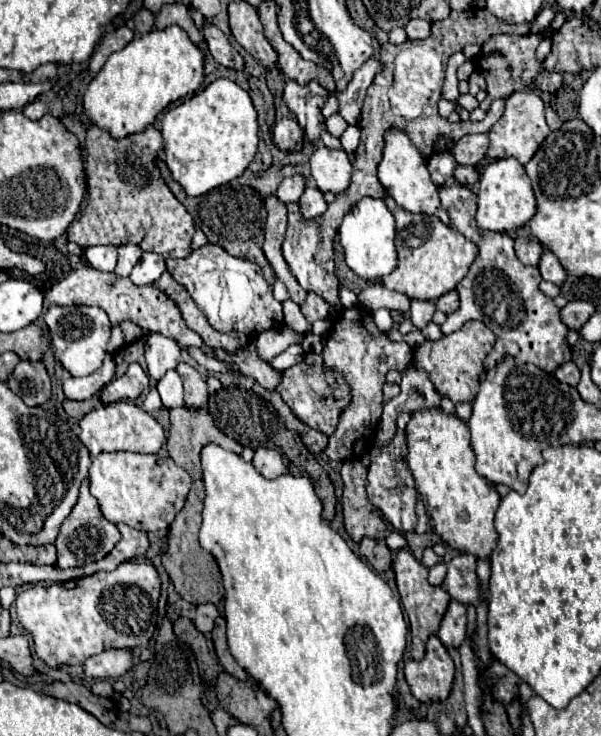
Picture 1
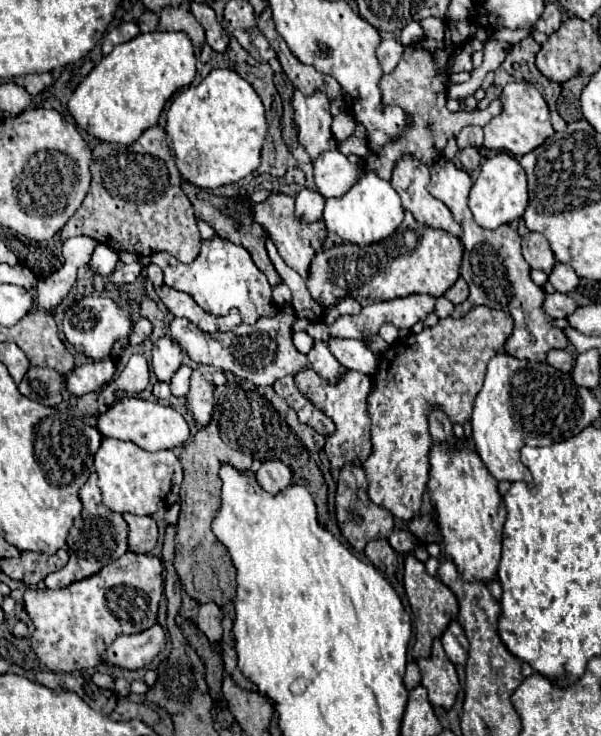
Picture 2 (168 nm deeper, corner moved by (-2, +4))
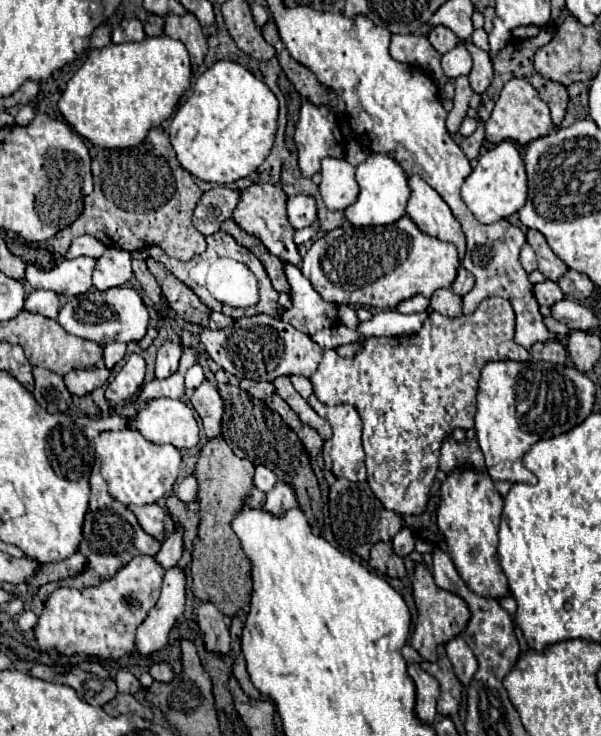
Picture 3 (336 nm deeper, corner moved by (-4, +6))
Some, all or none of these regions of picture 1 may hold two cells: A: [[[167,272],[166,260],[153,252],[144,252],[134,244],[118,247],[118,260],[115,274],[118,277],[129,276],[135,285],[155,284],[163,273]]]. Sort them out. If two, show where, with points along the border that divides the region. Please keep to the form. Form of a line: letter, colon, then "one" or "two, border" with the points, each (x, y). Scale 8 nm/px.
A: two, border (143, 251), (136, 263), (129, 275)

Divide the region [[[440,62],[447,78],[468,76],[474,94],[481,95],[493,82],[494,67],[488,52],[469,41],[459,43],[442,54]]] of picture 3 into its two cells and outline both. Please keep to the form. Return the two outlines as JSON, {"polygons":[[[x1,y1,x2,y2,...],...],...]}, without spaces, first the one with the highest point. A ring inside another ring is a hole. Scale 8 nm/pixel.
{"polygons":[[[466,41,464,44,472,57,472,68,468,75,468,81,474,94,481,95,494,79,492,59,487,51,482,51,473,43]],[[463,43,457,44,445,54,442,54,441,67,447,78,468,76,472,68,472,57]]]}

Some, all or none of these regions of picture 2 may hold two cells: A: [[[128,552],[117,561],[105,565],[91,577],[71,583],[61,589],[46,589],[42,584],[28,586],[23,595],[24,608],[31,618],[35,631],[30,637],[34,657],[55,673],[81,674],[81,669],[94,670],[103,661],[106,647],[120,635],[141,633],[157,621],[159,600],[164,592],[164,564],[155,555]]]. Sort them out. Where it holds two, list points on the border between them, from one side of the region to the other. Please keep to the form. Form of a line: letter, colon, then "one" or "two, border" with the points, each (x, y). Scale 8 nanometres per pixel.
A: one

